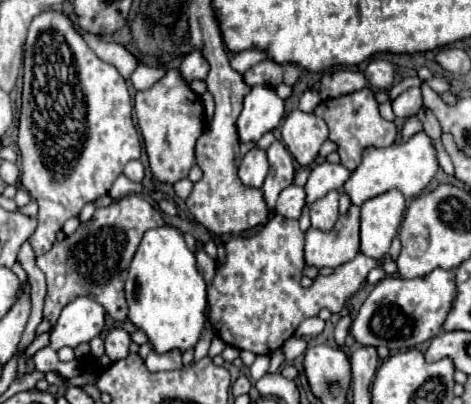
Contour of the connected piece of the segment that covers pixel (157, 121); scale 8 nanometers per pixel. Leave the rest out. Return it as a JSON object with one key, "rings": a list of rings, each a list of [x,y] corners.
{"rings":[[[169,69],[167,75],[153,87],[137,91],[135,115],[145,141],[153,177],[161,183],[177,183],[179,179],[185,179],[189,175],[189,169],[195,165],[195,141],[205,129],[205,111],[201,97],[191,91],[187,83],[183,83],[177,69]]]}

